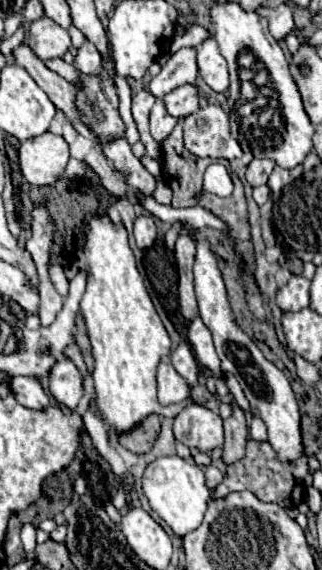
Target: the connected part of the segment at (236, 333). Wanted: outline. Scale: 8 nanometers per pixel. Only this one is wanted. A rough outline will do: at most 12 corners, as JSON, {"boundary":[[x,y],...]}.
{"boundary":[[197,238],[199,314],[287,462],[303,454],[291,384],[237,326],[217,256]]}

